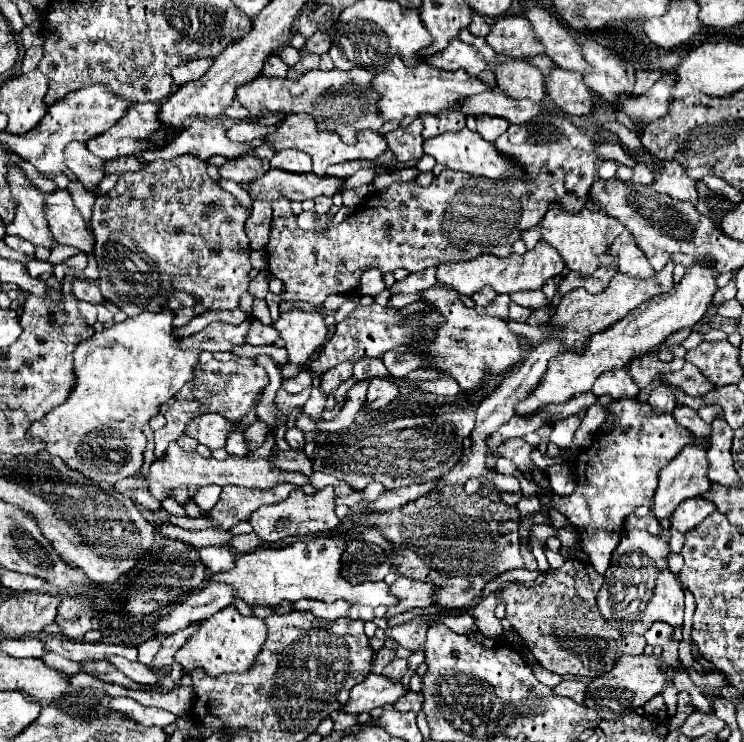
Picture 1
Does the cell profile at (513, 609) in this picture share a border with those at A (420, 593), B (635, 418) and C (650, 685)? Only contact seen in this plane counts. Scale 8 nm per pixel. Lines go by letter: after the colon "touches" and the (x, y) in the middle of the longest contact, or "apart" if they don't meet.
A: apart
B: touches (594, 568)
C: touches (615, 663)

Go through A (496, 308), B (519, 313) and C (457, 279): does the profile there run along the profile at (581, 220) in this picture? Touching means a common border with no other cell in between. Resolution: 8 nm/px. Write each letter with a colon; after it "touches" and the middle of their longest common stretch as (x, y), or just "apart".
A: apart
B: apart
C: touches (552, 247)

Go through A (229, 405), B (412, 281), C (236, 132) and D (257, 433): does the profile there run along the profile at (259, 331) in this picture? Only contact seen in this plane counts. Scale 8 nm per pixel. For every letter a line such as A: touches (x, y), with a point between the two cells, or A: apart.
A: apart
B: apart
C: apart
D: apart

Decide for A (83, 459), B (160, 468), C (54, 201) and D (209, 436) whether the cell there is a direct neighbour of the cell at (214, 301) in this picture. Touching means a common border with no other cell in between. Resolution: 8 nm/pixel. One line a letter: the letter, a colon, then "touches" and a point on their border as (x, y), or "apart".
A: touches (158, 310)
B: apart
C: touches (93, 242)
D: apart

